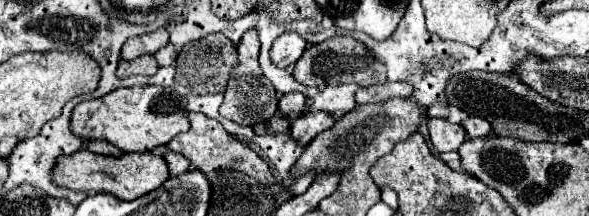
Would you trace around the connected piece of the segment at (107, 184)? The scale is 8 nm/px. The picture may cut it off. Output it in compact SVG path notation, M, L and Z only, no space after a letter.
M78 150L70 156L60 156L56 160L56 166L52 170L52 180L60 188L70 188L74 192L86 192L86 194L100 194L108 192L120 200L136 200L152 190L156 190L162 182L168 180L168 170L164 164L164 158L152 152L140 152L140 154L122 154L120 158L108 158L100 154L92 154L88 150Z

